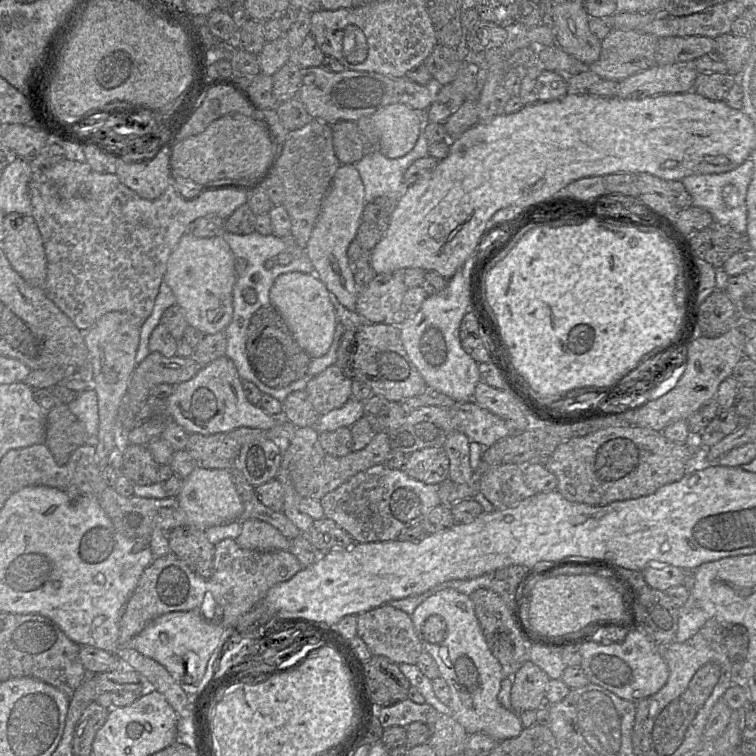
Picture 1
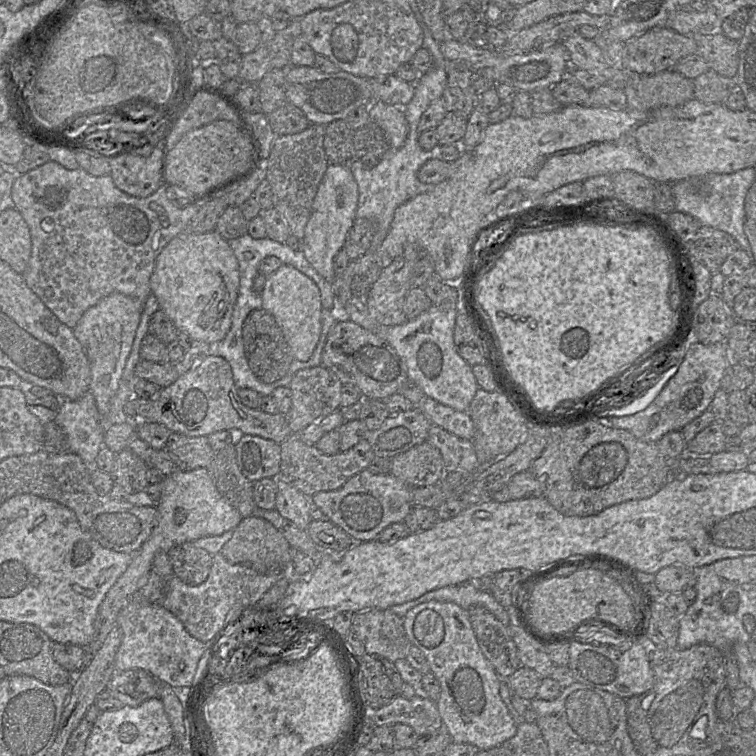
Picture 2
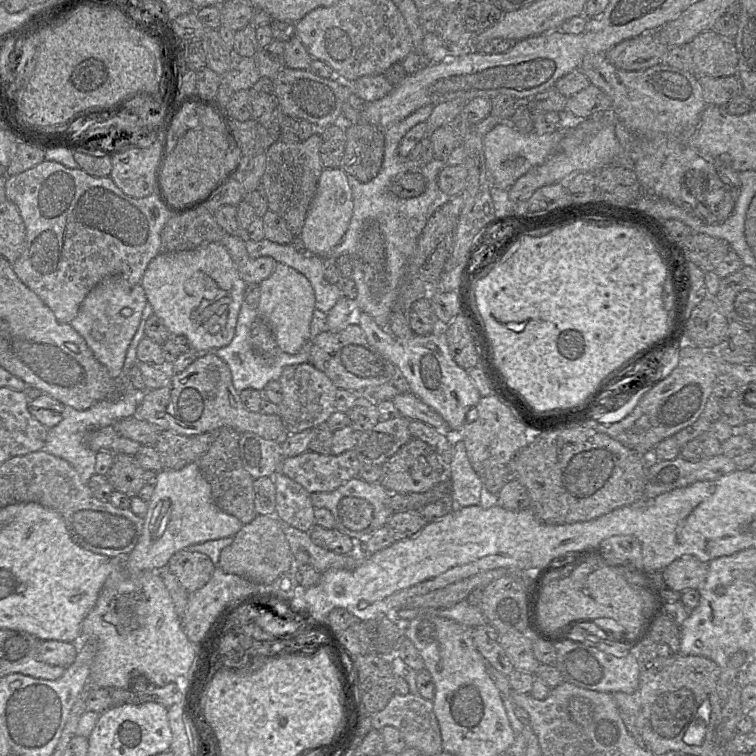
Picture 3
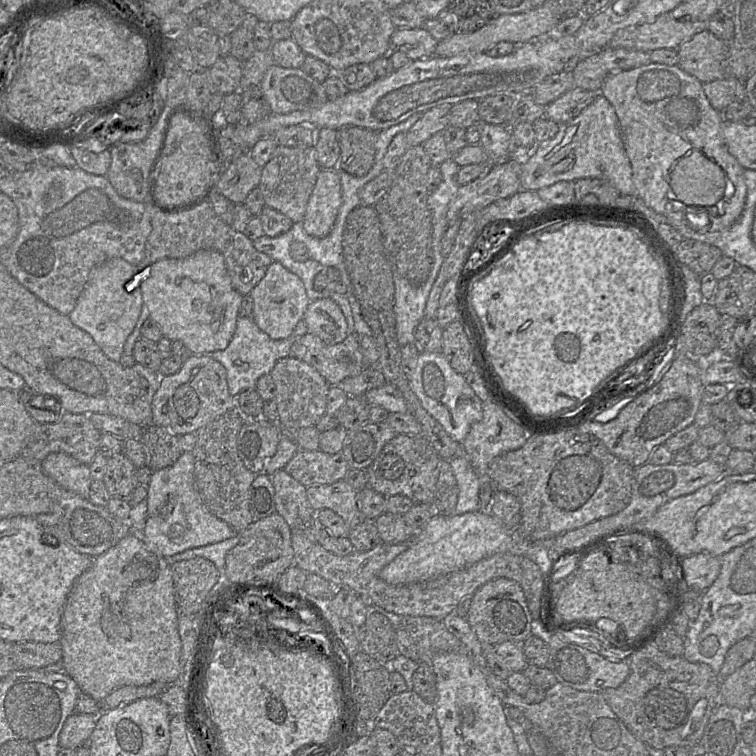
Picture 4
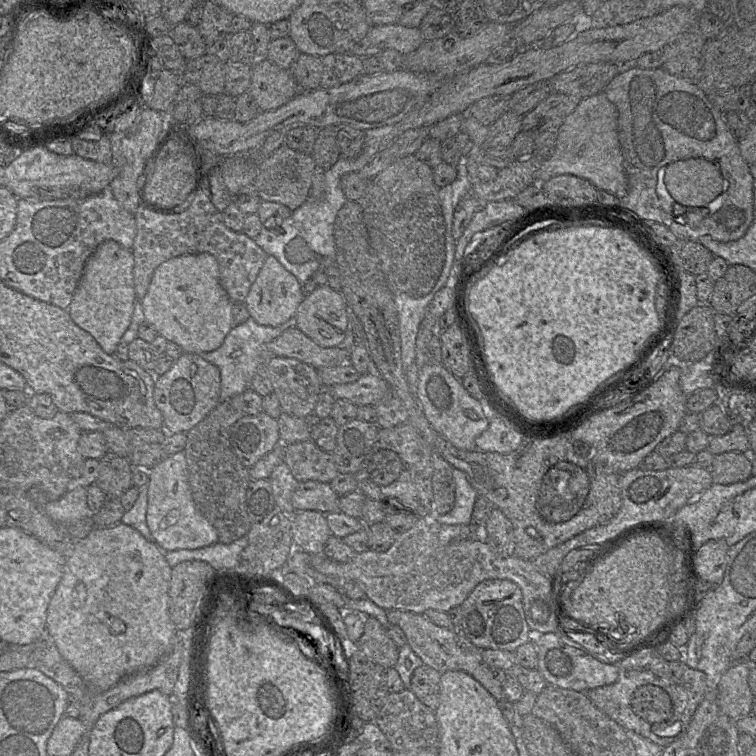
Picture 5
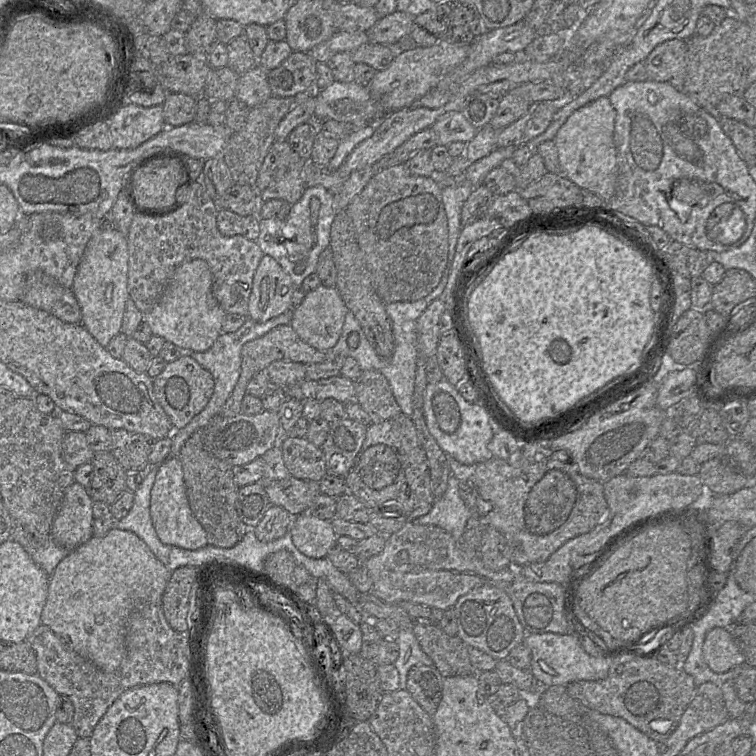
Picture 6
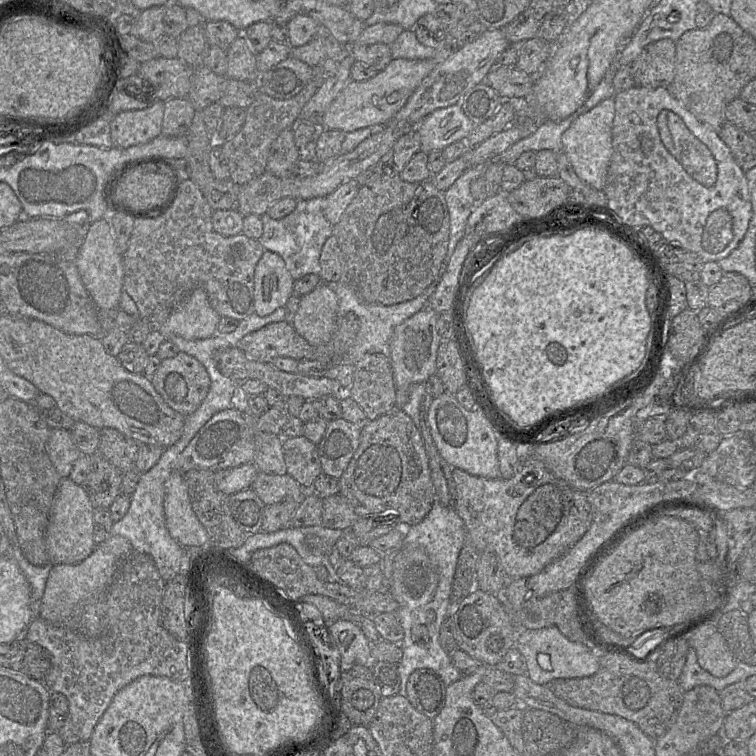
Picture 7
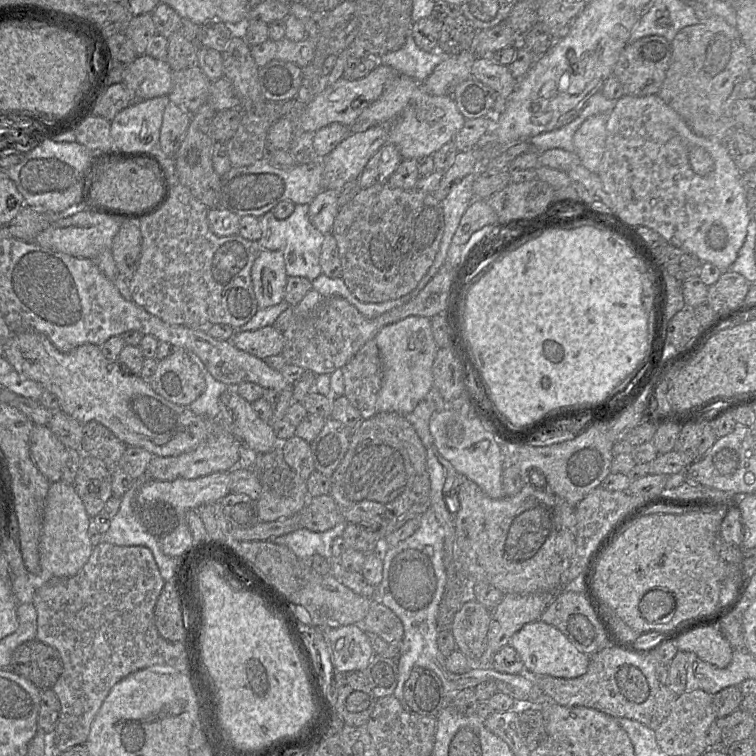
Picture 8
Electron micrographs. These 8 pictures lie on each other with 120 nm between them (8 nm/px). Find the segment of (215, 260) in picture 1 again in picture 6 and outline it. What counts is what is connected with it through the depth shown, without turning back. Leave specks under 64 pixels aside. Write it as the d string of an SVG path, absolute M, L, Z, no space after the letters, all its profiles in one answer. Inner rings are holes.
M193 259L182 263L176 268L161 297L154 307L143 314L143 322L151 328L154 336L162 337L166 342L194 352L207 351L222 333L222 325L226 313L220 307L212 293L213 277L209 265L205 260Z

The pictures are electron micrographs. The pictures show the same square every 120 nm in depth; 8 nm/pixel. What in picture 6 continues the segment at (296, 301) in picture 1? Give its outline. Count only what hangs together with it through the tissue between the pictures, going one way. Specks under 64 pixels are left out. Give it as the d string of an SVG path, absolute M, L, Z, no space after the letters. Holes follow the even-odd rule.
M263 255L253 278L248 304L248 317L264 323L287 310L292 310L295 285L279 263Z

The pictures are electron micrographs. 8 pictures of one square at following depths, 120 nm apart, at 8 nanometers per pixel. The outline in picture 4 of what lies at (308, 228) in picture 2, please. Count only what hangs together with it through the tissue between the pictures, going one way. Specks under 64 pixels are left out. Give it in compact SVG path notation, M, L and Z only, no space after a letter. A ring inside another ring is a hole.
M337 167L321 169L302 221L305 232L318 238L327 236L335 224L341 204L342 187Z

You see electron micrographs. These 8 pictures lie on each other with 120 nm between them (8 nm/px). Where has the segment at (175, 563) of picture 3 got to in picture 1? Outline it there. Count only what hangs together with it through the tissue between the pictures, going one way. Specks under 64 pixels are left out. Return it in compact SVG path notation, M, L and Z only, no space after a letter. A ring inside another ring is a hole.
M183 525L168 532L170 551L181 559L196 575L208 579L213 574L215 545L206 537L205 530Z

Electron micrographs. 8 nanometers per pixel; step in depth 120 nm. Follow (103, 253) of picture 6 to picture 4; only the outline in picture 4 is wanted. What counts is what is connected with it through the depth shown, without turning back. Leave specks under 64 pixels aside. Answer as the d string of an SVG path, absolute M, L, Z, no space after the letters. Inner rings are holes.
M111 258L94 266L79 295L73 311L68 315L70 321L88 333L102 352L112 361L119 362L128 336L134 330L143 307L138 267L122 258Z

